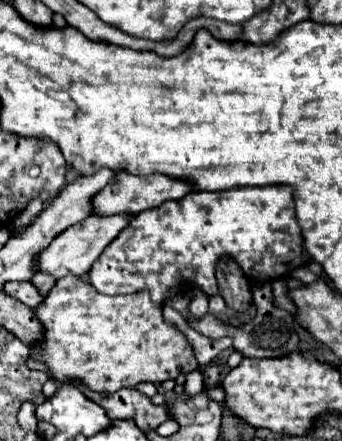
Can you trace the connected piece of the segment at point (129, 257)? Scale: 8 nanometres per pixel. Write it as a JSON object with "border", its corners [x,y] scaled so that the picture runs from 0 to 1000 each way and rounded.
{"border":[[[775,420],[775,424],[681,424],[681,429],[658,429],[658,433],[558,433],[553,442],[541,442],[535,451],[523,451],[523,456],[488,456],[488,460],[477,460],[477,465],[465,465],[465,469],[453,469],[453,474],[430,474],[430,478],[412,478],[406,488],[395,488],[389,497],[383,497],[383,506],[365,515],[365,524],[354,524],[354,533],[295,574],[295,583],[272,596],[272,605],[266,605],[266,615],[260,615],[260,642],[284,655],[284,660],[295,660],[295,664],[307,664],[307,669],[360,669],[360,664],[401,664],[401,660],[436,660],[436,669],[442,669],[442,678],[453,683],[453,687],[482,687],[482,669],[488,669],[488,660],[500,655],[500,651],[547,651],[547,646],[582,646],[605,669],[629,669],[635,664],[635,642],[629,642],[629,615],[623,615],[623,605],[635,601],[635,592],[640,592],[640,583],[646,578],[670,578],[670,583],[681,583],[699,601],[705,601],[705,610],[716,615],[716,624],[728,628],[728,633],[740,633],[740,637],[804,637],[804,633],[816,633],[816,628],[827,628],[833,619],[845,619],[851,615],[851,605],[857,605],[857,596],[868,601],[874,596],[874,605],[886,605],[886,601],[898,601],[904,596],[904,578],[898,578],[898,569],[892,569],[892,560],[886,560],[886,537],[880,537],[880,515],[874,515],[874,506],[868,506],[868,497],[863,497],[863,456],[857,456],[857,424],[845,424],[845,420]]]}

